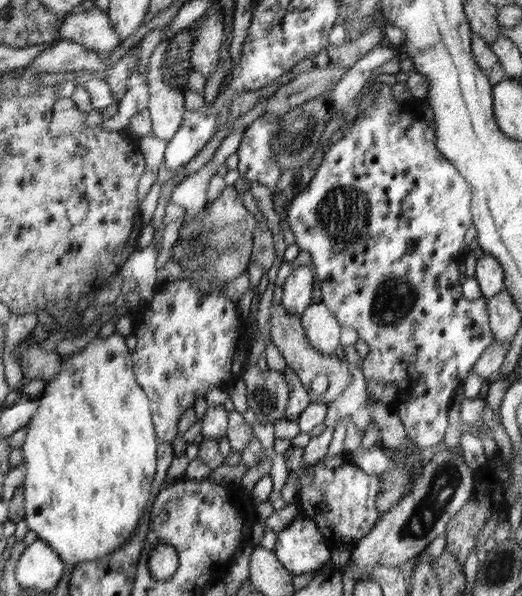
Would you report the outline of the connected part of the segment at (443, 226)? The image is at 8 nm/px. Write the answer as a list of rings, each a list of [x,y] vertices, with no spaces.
[[[384,83],[375,93],[373,100],[374,103],[354,119],[350,131],[340,141],[329,146],[308,187],[290,201],[286,221],[295,235],[294,243],[298,245],[299,251],[308,251],[312,257],[312,265],[316,267],[314,271],[320,280],[321,303],[327,305],[329,311],[342,325],[346,328],[354,328],[358,332],[359,340],[369,346],[369,353],[360,365],[365,379],[376,379],[384,385],[394,385],[398,395],[402,393],[408,395],[409,398],[398,405],[396,414],[417,450],[423,450],[444,441],[449,425],[448,413],[453,407],[452,399],[456,395],[456,389],[463,387],[463,382],[473,370],[474,364],[480,360],[495,339],[490,328],[486,299],[468,300],[462,292],[462,285],[468,279],[466,271],[462,271],[462,263],[466,263],[466,256],[469,253],[466,250],[466,235],[470,235],[470,227],[474,227],[473,184],[465,179],[455,164],[450,163],[450,160],[438,151],[434,122],[418,114],[417,100],[412,104],[403,102],[402,99],[398,99],[398,95],[394,95],[394,87]]]

